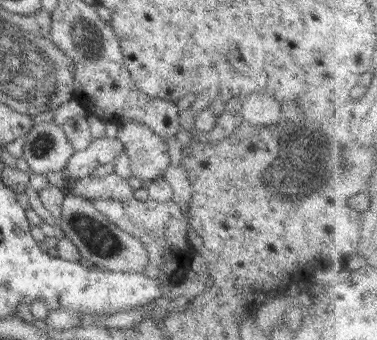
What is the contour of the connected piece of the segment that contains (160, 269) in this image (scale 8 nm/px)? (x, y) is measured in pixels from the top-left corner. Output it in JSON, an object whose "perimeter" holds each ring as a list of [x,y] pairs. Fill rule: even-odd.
{"perimeter":[[[147,198],[139,201],[129,199],[117,201],[111,199],[93,199],[91,204],[101,216],[105,216],[111,224],[138,238],[146,248],[147,264],[142,272],[155,280],[160,288],[160,297],[171,297],[175,301],[178,287],[184,282],[189,263],[194,254],[193,247],[187,241],[188,224],[181,214],[180,206],[173,199],[157,202]]]}

